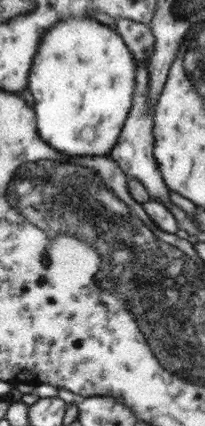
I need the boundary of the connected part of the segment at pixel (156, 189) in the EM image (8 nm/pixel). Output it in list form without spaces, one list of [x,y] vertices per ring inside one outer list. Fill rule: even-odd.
[[[137,61],[135,70],[135,91],[133,91],[131,107],[123,128],[119,132],[117,143],[113,146],[110,153],[107,155],[111,158],[128,178],[135,178],[143,184],[146,192],[151,199],[160,204],[169,203],[167,197],[167,187],[163,185],[159,171],[157,171],[157,159],[153,152],[153,136],[151,135],[151,115],[143,113],[143,111],[151,111],[150,103],[148,103],[148,89],[147,89],[147,66],[145,61]]]

